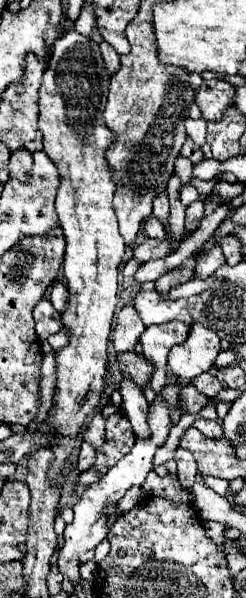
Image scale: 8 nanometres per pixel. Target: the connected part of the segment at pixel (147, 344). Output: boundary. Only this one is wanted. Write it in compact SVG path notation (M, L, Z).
M169 321L163 325L149 325L145 333L139 337L143 345L143 355L153 363L155 373L151 379L151 389L159 395L165 389L165 373L167 373L167 353L173 345L185 341L189 335L189 325L183 321Z

